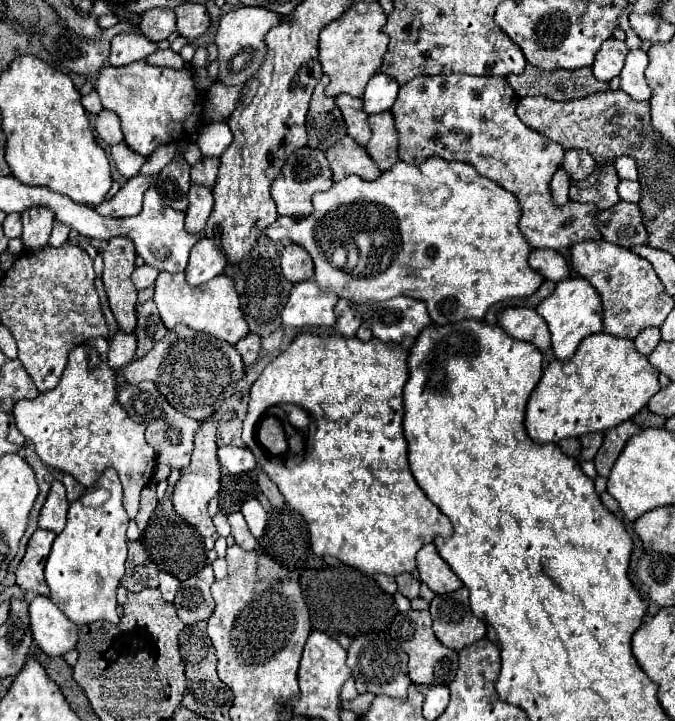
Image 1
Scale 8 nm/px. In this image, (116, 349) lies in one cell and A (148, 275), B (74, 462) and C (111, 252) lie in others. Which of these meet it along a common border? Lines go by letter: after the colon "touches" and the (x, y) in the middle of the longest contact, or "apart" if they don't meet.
A: apart
B: touches (107, 358)
C: touches (125, 332)

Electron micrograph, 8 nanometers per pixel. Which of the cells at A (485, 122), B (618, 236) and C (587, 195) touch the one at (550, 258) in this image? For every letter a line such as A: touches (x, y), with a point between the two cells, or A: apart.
A: touches (544, 249)
B: apart
C: apart

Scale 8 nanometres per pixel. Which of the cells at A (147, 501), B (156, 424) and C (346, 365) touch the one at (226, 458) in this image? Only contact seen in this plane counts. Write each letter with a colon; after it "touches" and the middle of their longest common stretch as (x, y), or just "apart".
A: apart
B: apart
C: touches (253, 455)

